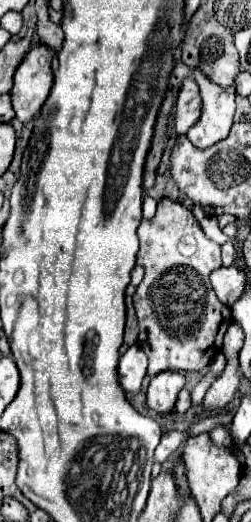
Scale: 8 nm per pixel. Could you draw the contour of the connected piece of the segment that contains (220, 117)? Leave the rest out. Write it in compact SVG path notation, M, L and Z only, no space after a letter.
M193 68L193 76L201 90L203 114L199 122L187 132L187 138L197 148L209 148L223 140L231 130L235 114L235 90L233 86L219 88L197 68Z

